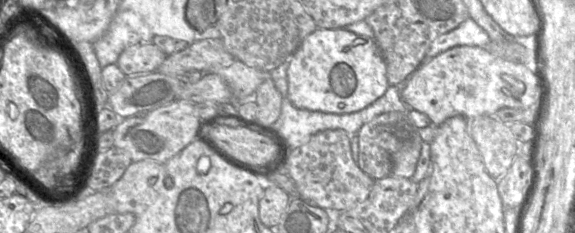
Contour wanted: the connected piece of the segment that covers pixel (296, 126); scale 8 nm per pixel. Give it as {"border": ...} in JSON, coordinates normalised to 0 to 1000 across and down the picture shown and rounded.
{"border":[[[503,258],[492,266],[487,283],[468,313],[468,330],[475,343],[478,373],[489,403],[489,481],[485,506],[475,532],[478,571],[492,601],[496,622],[506,644],[517,635],[539,601],[539,592],[555,567],[565,558],[593,554],[605,575],[621,575],[624,554],[638,524],[645,519],[654,498],[671,481],[711,481],[717,468],[696,416],[694,378],[685,365],[677,365],[670,399],[654,425],[649,442],[633,468],[602,489],[581,489],[557,476],[543,476],[534,468],[520,468],[513,459],[501,416],[501,343],[499,296]]]}

